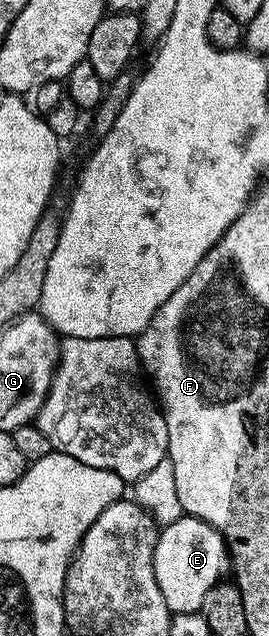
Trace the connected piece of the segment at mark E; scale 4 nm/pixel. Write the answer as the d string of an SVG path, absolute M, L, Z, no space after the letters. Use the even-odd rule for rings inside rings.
M185 516L163 527L156 535L154 580L158 580L162 600L166 600L166 608L173 614L203 611L206 592L225 577L229 566L227 542L214 527L202 520Z

